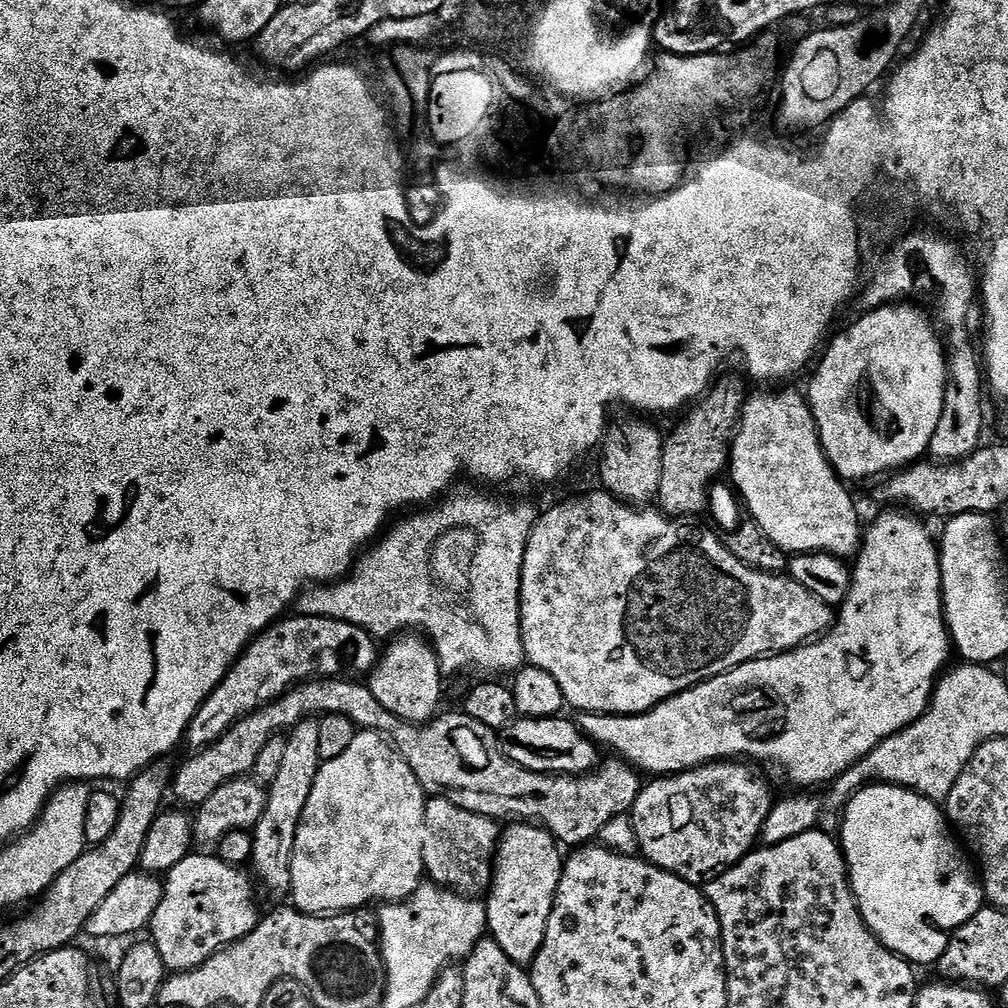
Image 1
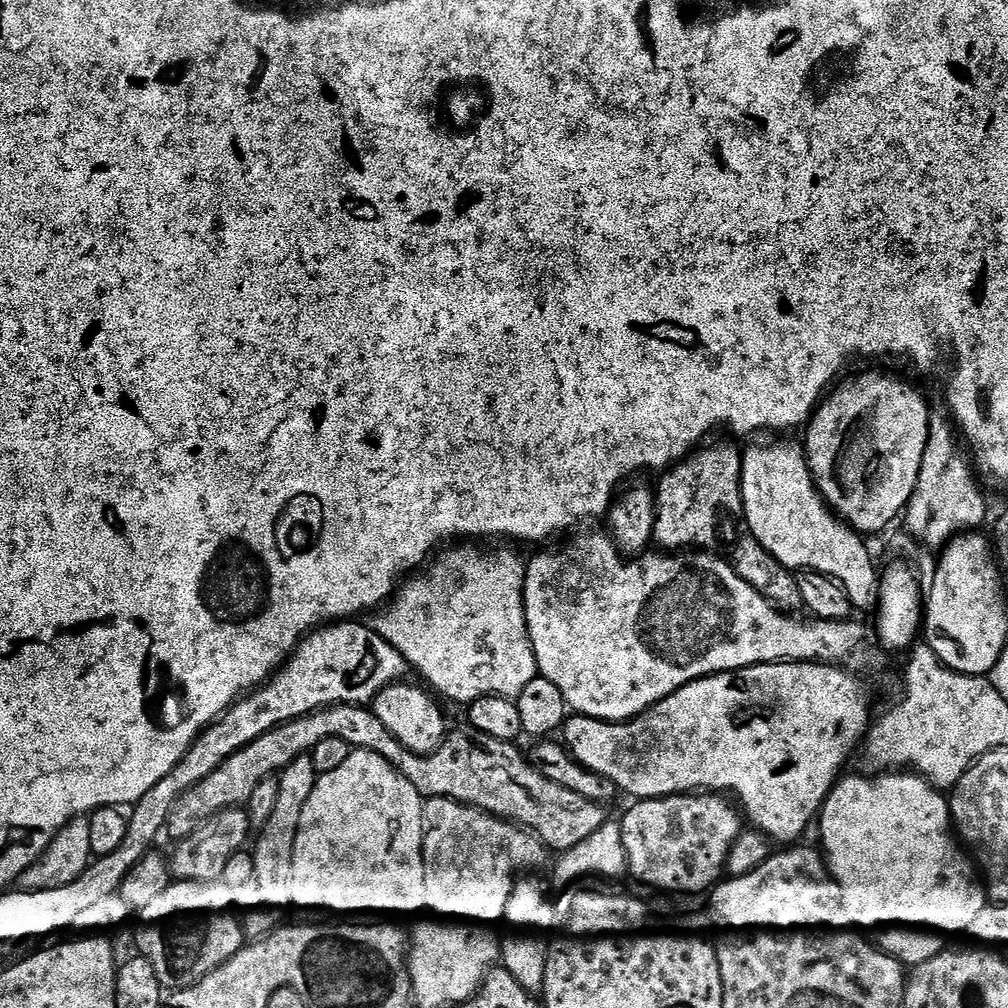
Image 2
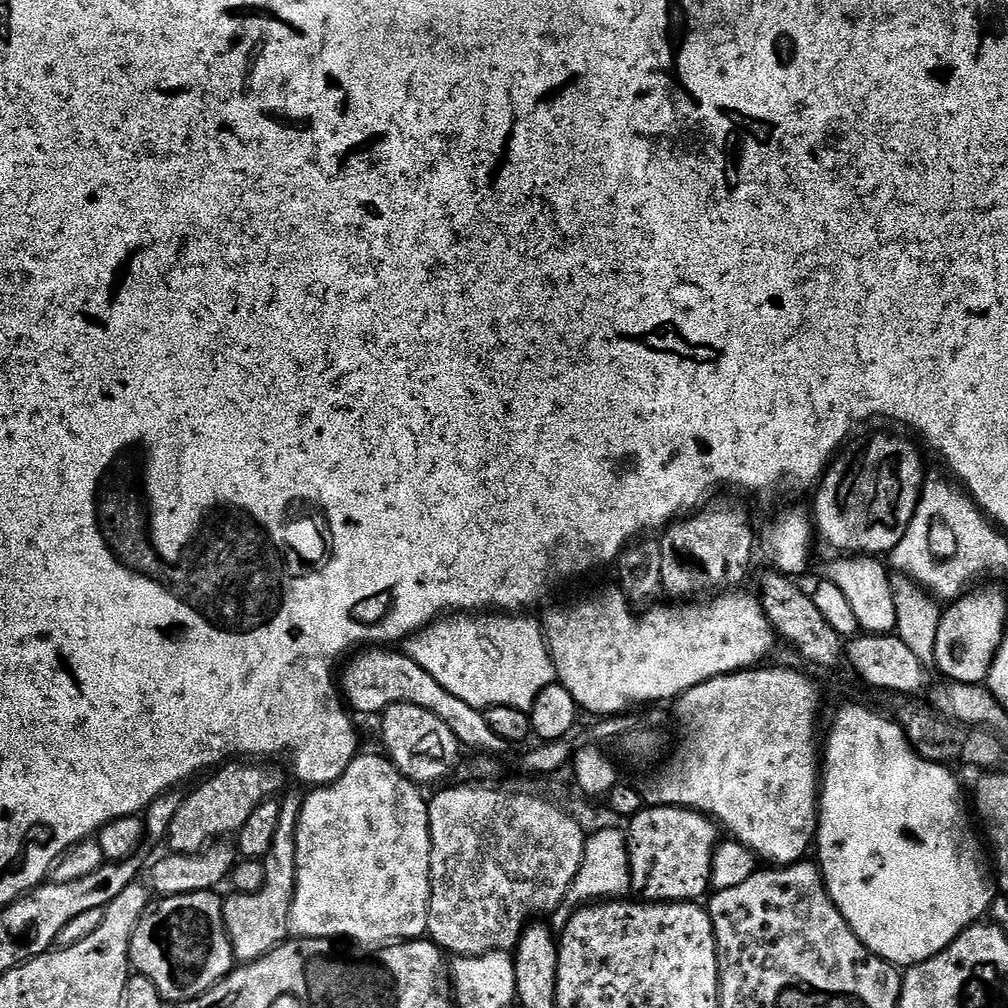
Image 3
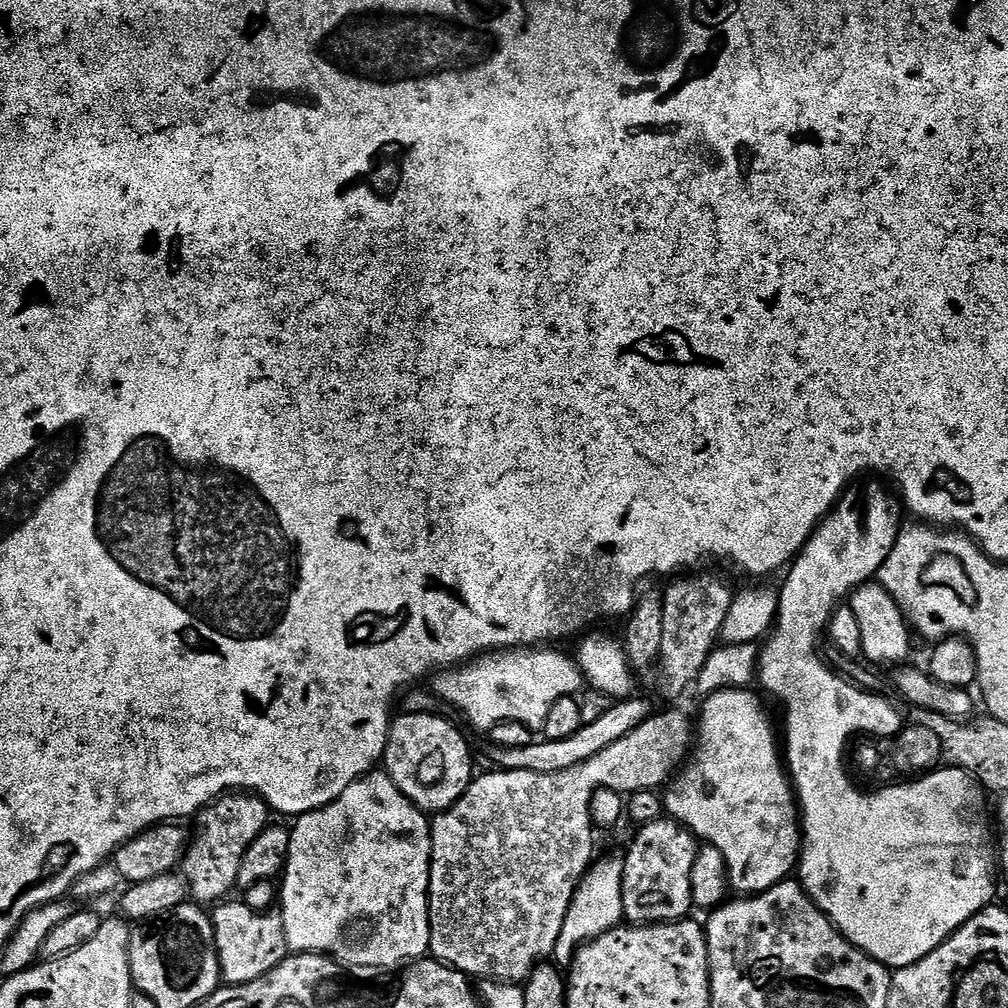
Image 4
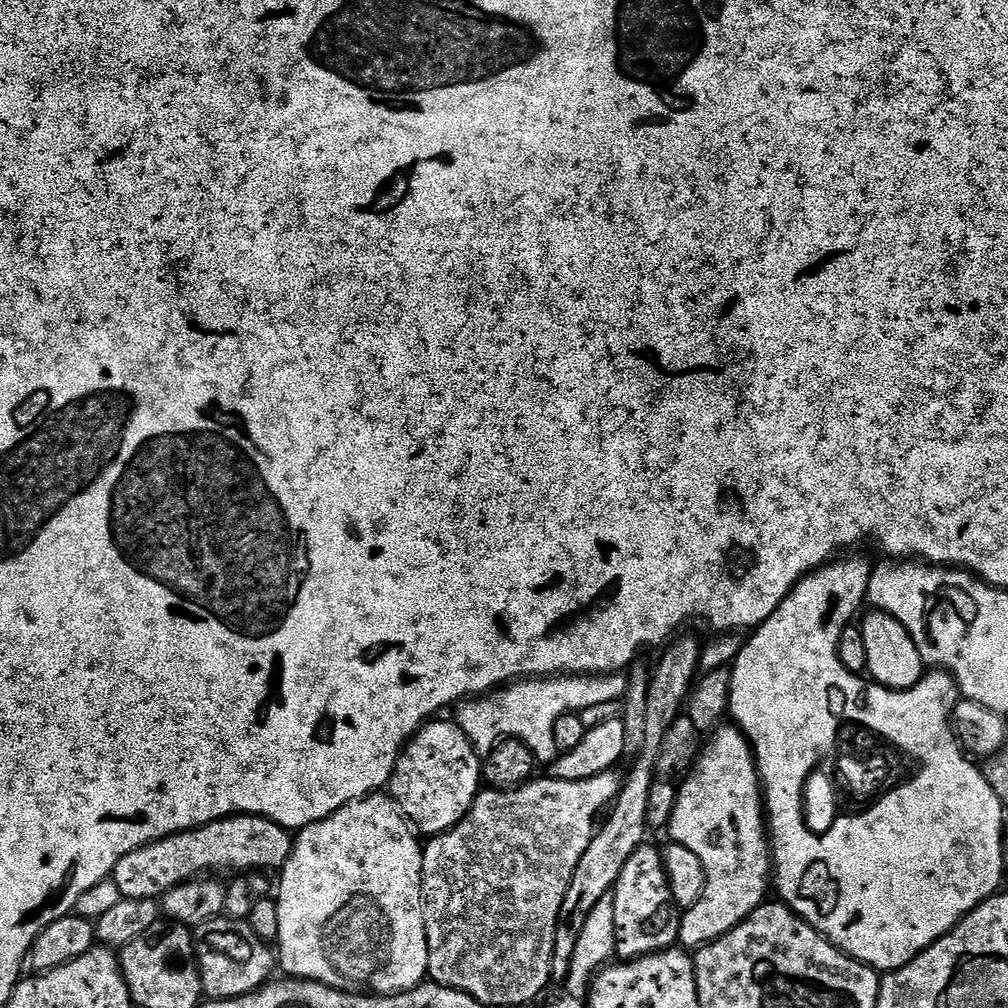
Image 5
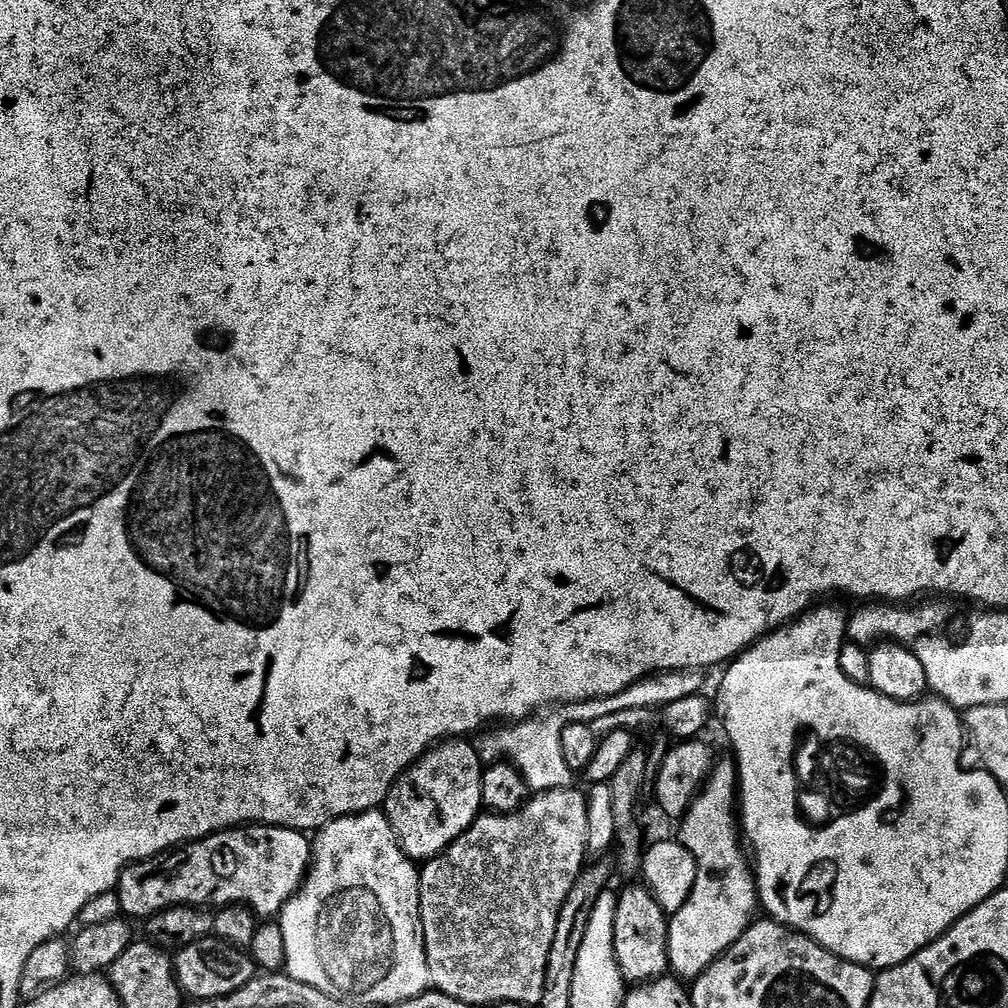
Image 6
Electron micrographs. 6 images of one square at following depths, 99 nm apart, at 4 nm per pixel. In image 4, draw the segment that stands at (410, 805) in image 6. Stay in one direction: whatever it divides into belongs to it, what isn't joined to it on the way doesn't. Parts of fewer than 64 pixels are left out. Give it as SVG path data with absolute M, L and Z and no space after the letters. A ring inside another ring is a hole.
M409 712L393 719L392 727L388 729L388 745L384 751L382 768L398 786L398 790L402 790L402 794L410 798L410 802L414 802L425 814L439 814L454 806L454 802L462 798L462 794L474 779L472 752L468 749L463 734L452 728L450 721L439 720L436 714L426 712Z

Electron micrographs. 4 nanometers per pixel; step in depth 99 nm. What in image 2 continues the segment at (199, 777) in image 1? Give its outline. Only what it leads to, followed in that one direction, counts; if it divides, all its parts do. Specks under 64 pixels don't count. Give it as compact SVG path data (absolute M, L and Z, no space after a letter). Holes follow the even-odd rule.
M331 704L328 708L320 708L316 712L287 720L286 723L254 738L242 750L238 750L230 758L226 758L226 762L222 762L222 766L218 766L218 770L214 770L212 774L202 778L194 787L186 790L186 794L182 794L178 798L168 819L167 835L172 835L173 841L176 842L185 840L199 824L204 823L214 814L218 814L223 808L247 805L258 782L262 782L268 776L276 776L283 772L284 768L288 764L293 764L299 756L309 755L313 751L311 748L319 749L322 738L331 736L342 738L345 745L351 746L353 749L366 748L386 758L420 791L421 796L457 800L459 804L470 804L472 807L481 808L484 812L490 812L494 816L501 816L503 820L511 820L521 826L527 826L533 833L539 835L545 845L552 847L553 844L558 848L557 850L565 850L576 846L578 842L586 841L586 838L603 826L606 821L603 803L578 794L567 788L565 784L558 783L557 780L551 780L536 767L525 753L524 757L516 749L515 743L490 738L490 734L482 734L475 730L467 731L449 731L437 752L432 752L429 756L420 756L419 753L402 746L402 742L382 724L378 714L371 707L358 704Z

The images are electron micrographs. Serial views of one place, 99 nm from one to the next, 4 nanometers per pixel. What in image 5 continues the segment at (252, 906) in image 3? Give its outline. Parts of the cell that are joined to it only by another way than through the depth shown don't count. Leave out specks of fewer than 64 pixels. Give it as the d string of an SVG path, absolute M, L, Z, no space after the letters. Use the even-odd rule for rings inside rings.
M217 918L201 924L194 932L196 966L200 970L200 986L205 997L225 1000L244 996L268 983L273 975L274 952L259 940L247 919Z

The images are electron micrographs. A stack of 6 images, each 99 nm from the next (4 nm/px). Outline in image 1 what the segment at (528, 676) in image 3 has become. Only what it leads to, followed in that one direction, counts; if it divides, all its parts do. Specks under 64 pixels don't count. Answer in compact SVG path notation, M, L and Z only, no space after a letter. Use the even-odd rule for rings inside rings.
M455 492L445 495L439 502L433 503L423 510L416 510L408 514L413 514L413 516L405 515L400 518L405 518L405 520L397 519L395 521L397 524L394 525L395 523L393 523L357 559L349 575L335 582L329 582L323 586L316 586L305 591L298 601L299 615L325 616L335 620L345 620L354 626L366 629L376 638L381 638L380 636L392 638L397 634L407 633L409 630L419 630L430 637L430 643L436 649L436 656L440 660L441 673L445 677L452 676L455 672L468 671L484 672L480 674L500 674L496 672L512 674L525 667L524 639L522 638L522 626L520 625L520 583L522 582L522 562L526 558L526 546L530 542L530 534L536 525L538 511L536 512L536 508L532 504L511 504L508 500L499 500L496 496L487 496L484 492Z

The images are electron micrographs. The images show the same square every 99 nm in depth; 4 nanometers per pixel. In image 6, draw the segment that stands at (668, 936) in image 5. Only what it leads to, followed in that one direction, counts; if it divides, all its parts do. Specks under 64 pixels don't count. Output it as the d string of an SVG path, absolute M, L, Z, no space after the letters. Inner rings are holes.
M636 883L633 888L619 893L617 914L614 919L614 954L617 956L617 964L627 983L632 986L643 986L653 980L661 979L669 971L670 916L662 910L662 906L658 906L658 902L643 883Z

